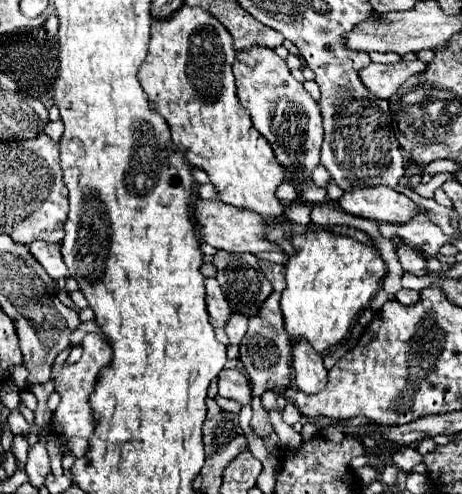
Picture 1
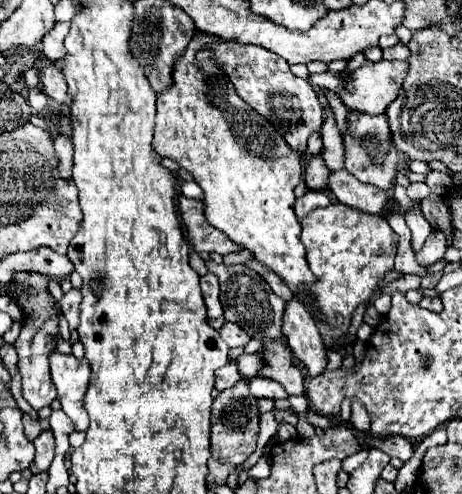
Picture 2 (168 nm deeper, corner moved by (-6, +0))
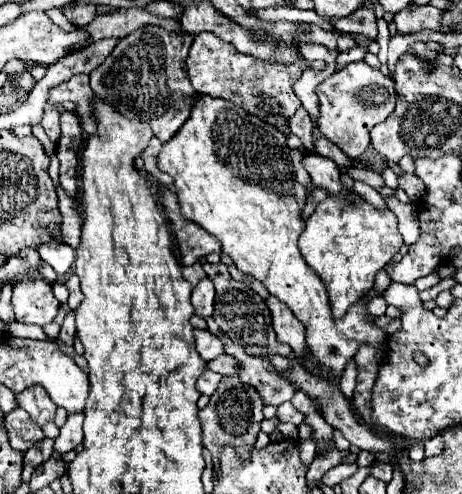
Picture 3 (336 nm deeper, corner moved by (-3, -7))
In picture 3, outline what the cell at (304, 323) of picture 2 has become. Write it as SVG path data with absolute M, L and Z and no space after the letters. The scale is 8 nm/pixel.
M268 296L268 298L266 298L266 304L268 304L268 308L270 308L272 328L274 328L274 332L278 334L278 340L290 344L290 348L294 350L294 354L296 354L298 358L302 358L304 352L306 352L304 326L300 326L300 322L298 322L296 316L292 314L292 310L290 310L284 302L276 300L274 296Z

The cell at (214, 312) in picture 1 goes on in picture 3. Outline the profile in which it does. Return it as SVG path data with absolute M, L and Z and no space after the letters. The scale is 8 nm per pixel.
M204 278L192 288L192 306L194 306L194 312L202 318L206 318L214 312L214 284L212 284L212 280Z

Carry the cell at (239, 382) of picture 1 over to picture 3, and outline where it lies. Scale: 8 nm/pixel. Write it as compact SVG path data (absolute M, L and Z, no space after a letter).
M206 370L206 372L200 376L200 380L196 382L200 394L204 394L204 396L212 396L214 390L216 390L216 386L218 386L218 382L220 382L220 378L222 378L220 374Z

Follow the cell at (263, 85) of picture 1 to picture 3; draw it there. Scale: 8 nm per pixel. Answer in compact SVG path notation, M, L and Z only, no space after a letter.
M208 32L194 36L186 66L188 66L188 78L196 92L230 100L242 106L248 114L254 114L268 124L274 124L286 136L290 134L290 128L286 126L288 116L284 114L294 114L296 108L302 104L298 96L294 94L292 84L306 70L326 69L326 64L322 60L302 60L293 64L276 64L274 60L260 60L250 54L238 52L232 44L222 42L218 36L208 34Z

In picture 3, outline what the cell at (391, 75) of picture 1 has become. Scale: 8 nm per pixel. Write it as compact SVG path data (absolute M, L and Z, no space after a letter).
M352 62L352 64L344 66L340 72L334 72L330 78L326 78L322 84L318 84L316 94L318 94L318 104L320 104L316 126L318 126L320 134L324 138L328 138L332 144L336 144L352 160L364 154L364 150L370 144L370 130L376 124L380 124L384 118L388 118L396 104L394 82L388 76L384 76L380 70L368 66L366 62Z

